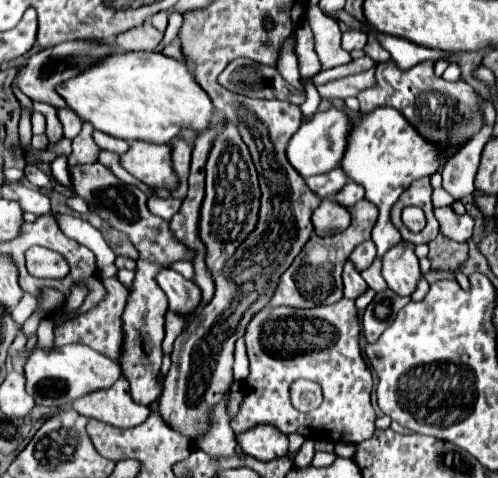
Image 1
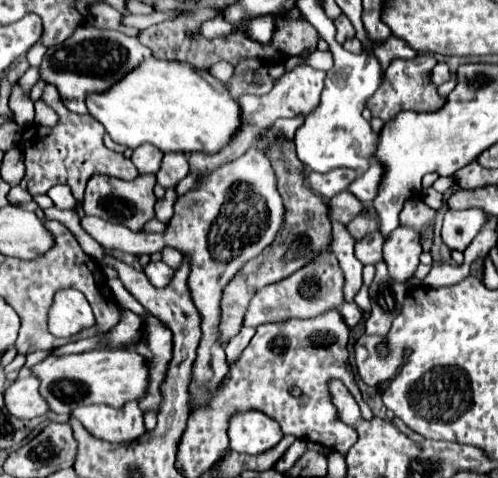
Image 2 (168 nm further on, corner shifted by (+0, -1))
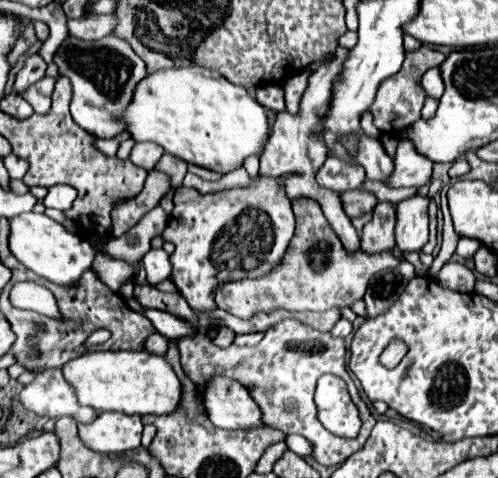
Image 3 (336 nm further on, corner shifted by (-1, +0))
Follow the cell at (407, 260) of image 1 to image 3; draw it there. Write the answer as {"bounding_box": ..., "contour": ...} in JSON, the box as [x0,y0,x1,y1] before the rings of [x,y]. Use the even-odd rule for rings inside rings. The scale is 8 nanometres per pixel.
{"bounding_box":[396,194,428,252],"contour":[[[416,194],[408,200],[402,200],[396,210],[396,246],[402,252],[420,252],[428,242],[428,198]]]}

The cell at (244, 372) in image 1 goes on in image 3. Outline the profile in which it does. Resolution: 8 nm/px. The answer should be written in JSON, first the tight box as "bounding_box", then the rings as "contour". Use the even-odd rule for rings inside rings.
{"bounding_box":[234,332,262,346],"contour":[[[254,332],[254,334],[240,334],[240,336],[236,336],[236,340],[234,340],[234,344],[238,344],[238,346],[254,346],[254,344],[258,344],[260,340],[262,340],[262,332]]]}

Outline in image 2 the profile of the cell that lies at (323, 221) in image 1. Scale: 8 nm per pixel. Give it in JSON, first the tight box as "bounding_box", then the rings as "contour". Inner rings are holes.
{"bounding_box":[329,191,365,223],"contour":[[[343,191],[331,199],[331,211],[329,213],[333,219],[337,219],[341,223],[349,223],[363,209],[365,209],[365,205],[361,201],[357,201],[357,197],[353,197],[349,191]]]}

